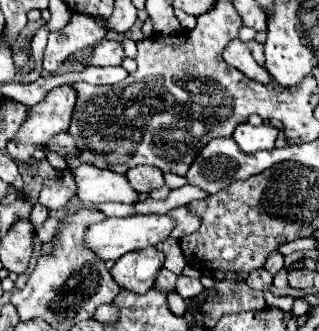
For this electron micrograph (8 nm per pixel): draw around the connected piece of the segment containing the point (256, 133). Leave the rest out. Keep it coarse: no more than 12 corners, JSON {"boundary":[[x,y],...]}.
{"boundary":[[239,124],[233,140],[247,154],[275,148],[271,124]]}

